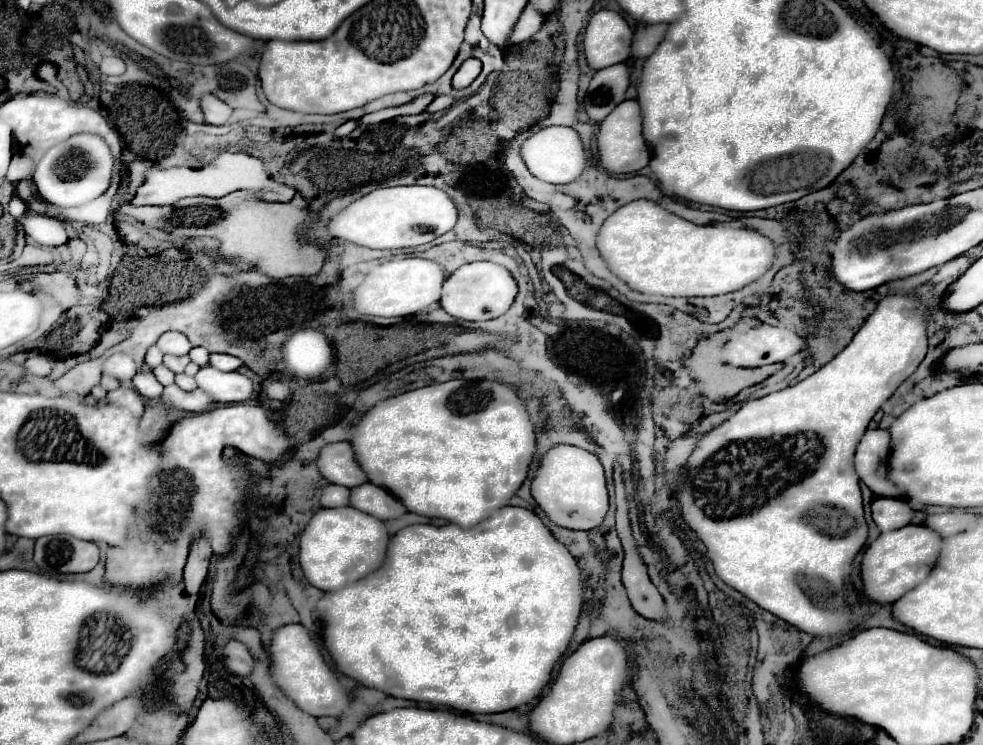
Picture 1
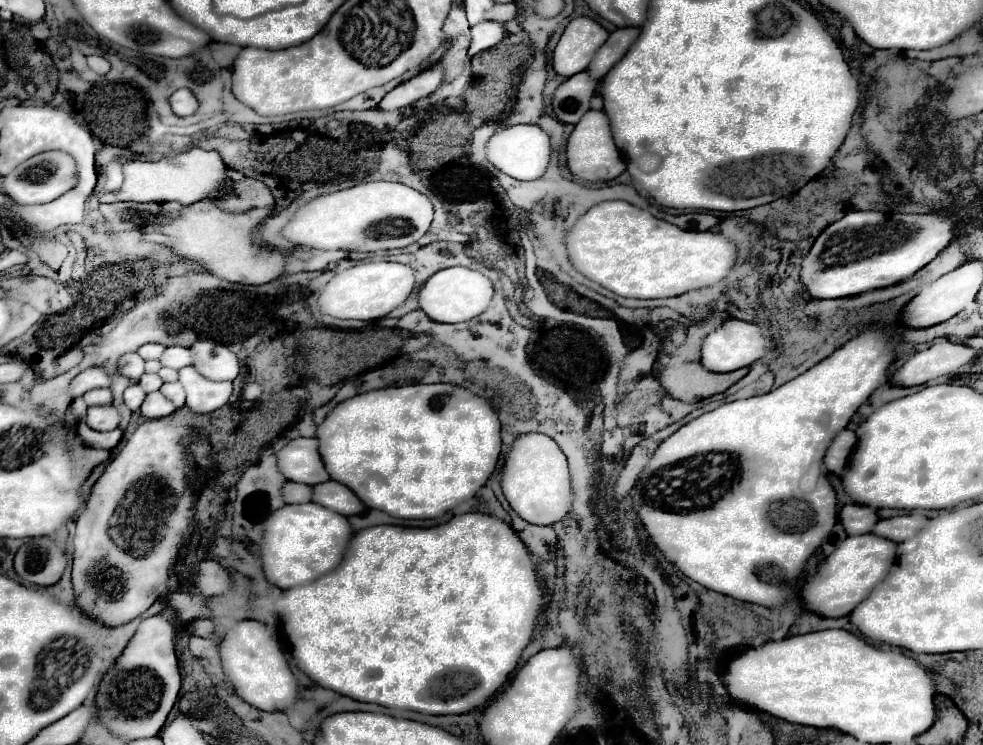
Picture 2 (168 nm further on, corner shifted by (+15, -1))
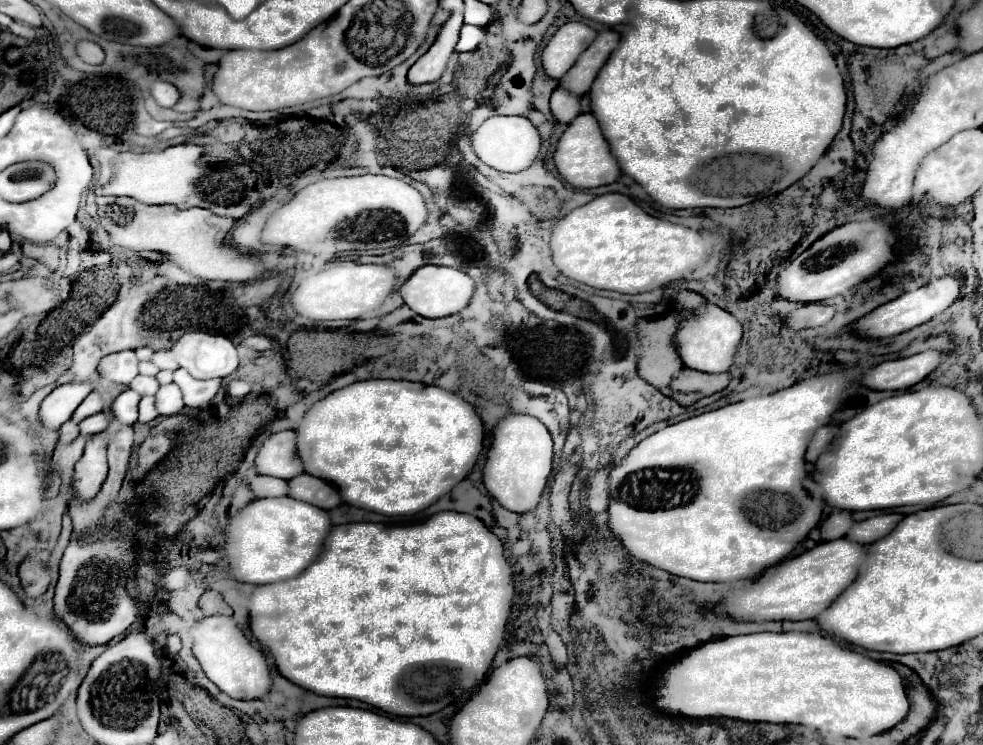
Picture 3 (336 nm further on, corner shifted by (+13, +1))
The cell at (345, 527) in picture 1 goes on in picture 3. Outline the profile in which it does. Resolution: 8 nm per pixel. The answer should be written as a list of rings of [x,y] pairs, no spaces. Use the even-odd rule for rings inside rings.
[[[290,496],[254,500],[240,508],[226,526],[224,560],[228,562],[228,574],[248,584],[270,584],[294,578],[318,556],[318,548],[322,548],[322,540],[328,536],[330,526],[326,510]]]

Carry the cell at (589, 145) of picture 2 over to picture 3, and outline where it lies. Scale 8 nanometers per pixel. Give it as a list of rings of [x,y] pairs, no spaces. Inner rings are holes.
[[[580,114],[568,124],[568,128],[558,138],[558,146],[556,146],[552,160],[560,176],[574,188],[606,186],[606,184],[616,182],[620,176],[620,168],[614,156],[610,156],[610,148],[598,128],[598,120],[594,120],[592,114]]]

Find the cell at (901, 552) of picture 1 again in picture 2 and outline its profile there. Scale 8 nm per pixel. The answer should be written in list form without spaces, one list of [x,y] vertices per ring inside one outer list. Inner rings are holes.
[[[876,534],[848,536],[814,574],[808,574],[802,588],[806,608],[818,612],[820,616],[848,616],[880,582],[886,580],[896,562],[896,548],[896,542]]]

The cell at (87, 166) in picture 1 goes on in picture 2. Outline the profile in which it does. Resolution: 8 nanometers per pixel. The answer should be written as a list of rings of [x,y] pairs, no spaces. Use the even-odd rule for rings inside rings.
[[[60,150],[36,154],[34,158],[20,164],[12,174],[2,178],[4,194],[8,194],[18,204],[46,204],[46,202],[56,200],[62,194],[70,192],[76,186],[76,182],[78,182],[76,160],[70,154],[60,152]]]

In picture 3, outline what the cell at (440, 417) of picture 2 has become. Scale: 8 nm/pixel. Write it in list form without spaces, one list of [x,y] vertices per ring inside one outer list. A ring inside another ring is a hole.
[[[378,378],[348,384],[314,402],[294,432],[298,456],[310,476],[332,484],[344,504],[384,516],[418,514],[448,494],[472,470],[484,442],[482,420],[458,394],[438,386]]]

